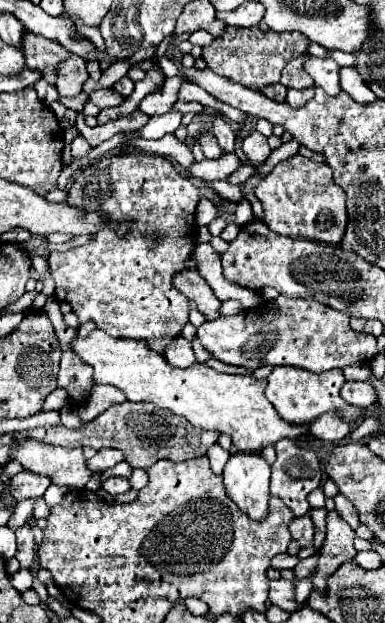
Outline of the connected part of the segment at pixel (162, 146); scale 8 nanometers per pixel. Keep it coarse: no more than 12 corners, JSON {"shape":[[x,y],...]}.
{"shape":[[138,131],[130,145],[150,155],[170,157],[184,169],[194,161],[192,151],[174,137],[142,139]]}

